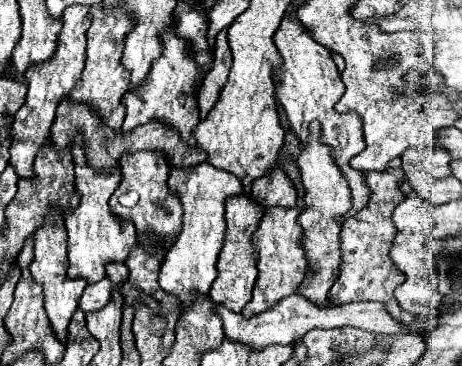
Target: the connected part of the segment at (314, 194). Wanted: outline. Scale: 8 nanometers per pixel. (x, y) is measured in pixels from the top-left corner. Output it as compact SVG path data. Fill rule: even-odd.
M316 121L310 125L310 137L306 141L306 147L302 149L298 157L298 167L302 175L302 183L306 187L306 197L304 197L304 211L298 217L300 227L304 229L300 245L306 251L306 277L298 285L298 293L306 297L310 303L324 307L324 301L328 301L330 287L334 285L338 273L340 273L340 263L342 263L342 253L340 253L340 229L342 225L338 223L338 217L350 211L350 187L348 181L342 177L338 171L338 165L330 157L330 147L320 143L320 127Z

